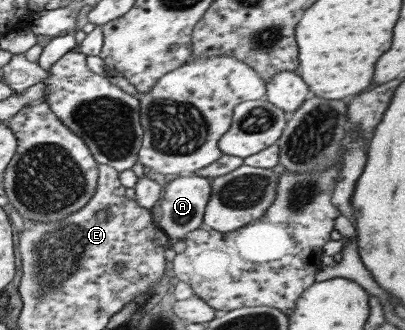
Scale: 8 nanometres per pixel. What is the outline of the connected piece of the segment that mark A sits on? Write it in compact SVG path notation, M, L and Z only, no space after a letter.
M182 174L170 180L164 186L160 197L161 218L157 222L158 228L164 231L170 245L183 240L186 233L198 228L203 220L203 212L210 196L210 179L194 174Z

